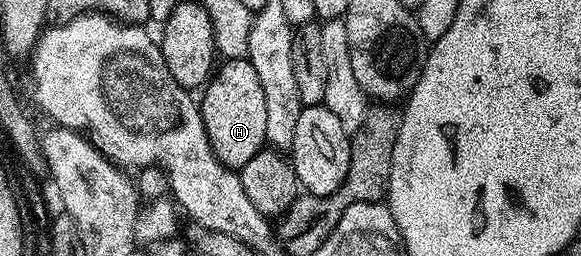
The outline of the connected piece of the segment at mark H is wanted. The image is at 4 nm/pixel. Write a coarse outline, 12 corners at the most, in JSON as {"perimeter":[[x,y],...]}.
{"perimeter":[[219,63],[198,105],[210,148],[239,168],[266,146],[254,64]]}

